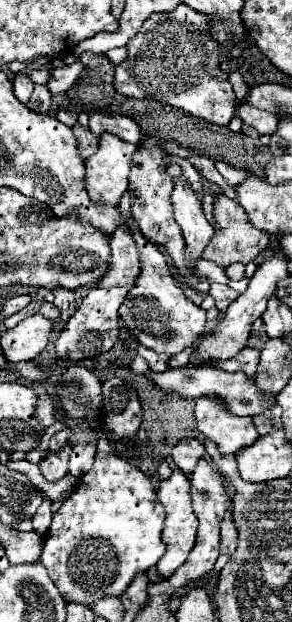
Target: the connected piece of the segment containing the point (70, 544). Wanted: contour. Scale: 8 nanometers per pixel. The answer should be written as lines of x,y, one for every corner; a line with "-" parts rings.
99,450
93,468
79,478
79,486
55,512
43,542
41,562
47,566
51,580
67,602
91,606
103,596
121,596
135,578
135,574
147,572
159,562
165,552
161,538
163,522
165,510
157,500
155,488
149,478
127,460

